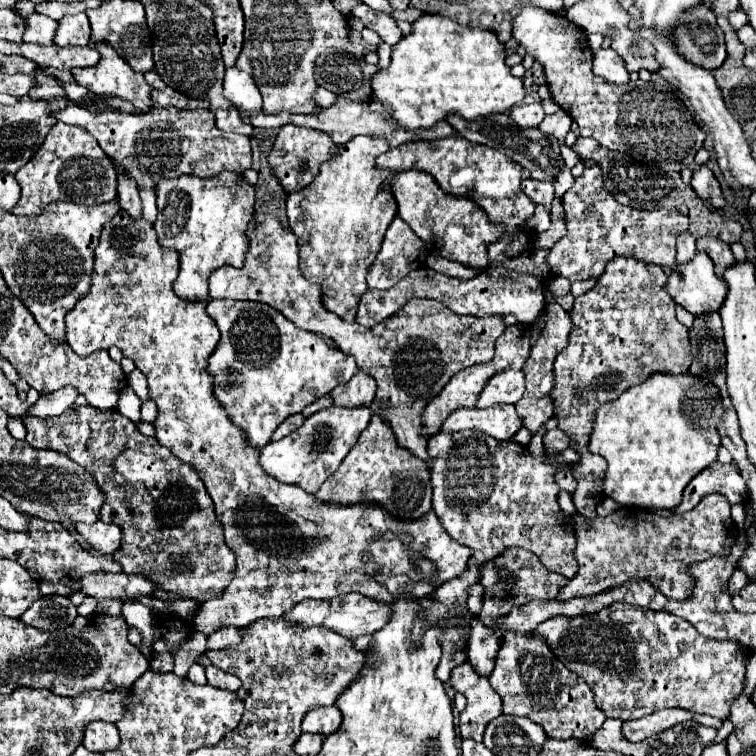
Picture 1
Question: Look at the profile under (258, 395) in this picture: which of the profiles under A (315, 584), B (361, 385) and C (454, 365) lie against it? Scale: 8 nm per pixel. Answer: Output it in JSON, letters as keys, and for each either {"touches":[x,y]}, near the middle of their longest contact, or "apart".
{"A":{"touches":[211,381]},"B":{"touches":[345,382]},"C":{"touches":[270,307]}}

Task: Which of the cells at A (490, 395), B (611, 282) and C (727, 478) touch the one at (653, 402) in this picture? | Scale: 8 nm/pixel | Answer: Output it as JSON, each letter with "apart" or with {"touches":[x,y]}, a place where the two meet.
{"A":"apart","B":{"touches":[612,400]},"C":{"touches":[690,481]}}

